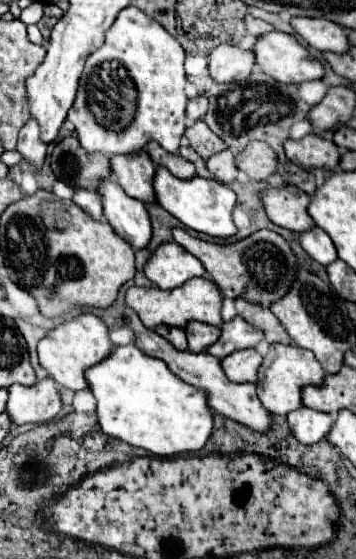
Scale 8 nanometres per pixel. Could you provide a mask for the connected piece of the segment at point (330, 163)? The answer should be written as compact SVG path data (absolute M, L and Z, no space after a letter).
M308 134L302 140L292 140L288 138L284 142L284 150L290 162L312 170L312 168L322 168L332 172L338 166L340 160L340 150L334 146L332 140L320 138L316 134Z

